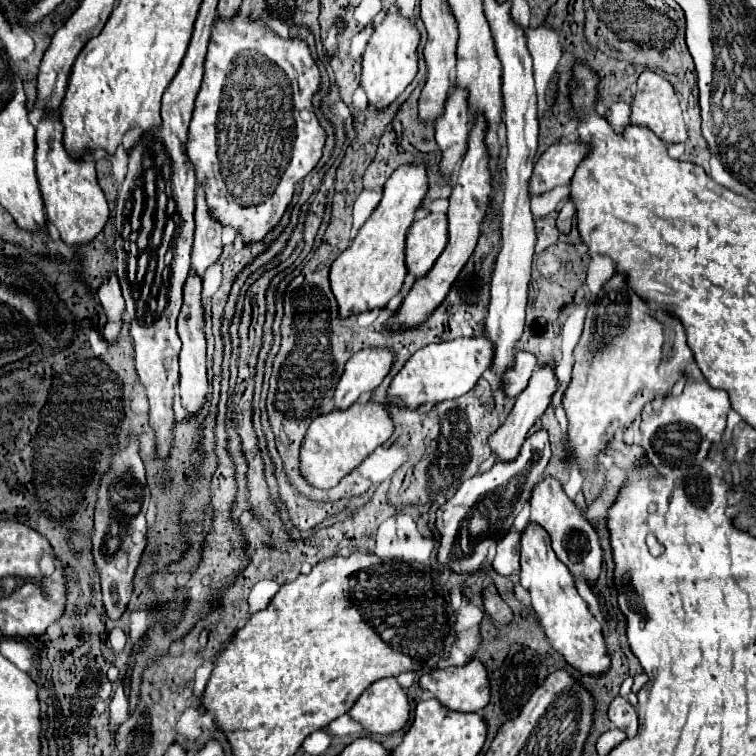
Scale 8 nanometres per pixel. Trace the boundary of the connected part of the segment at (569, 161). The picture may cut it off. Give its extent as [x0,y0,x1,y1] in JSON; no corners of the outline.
[530,142,586,194]

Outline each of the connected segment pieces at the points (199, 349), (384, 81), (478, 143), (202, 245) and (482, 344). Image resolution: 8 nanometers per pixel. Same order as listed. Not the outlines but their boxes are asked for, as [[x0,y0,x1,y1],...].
[[178,272,208,414],[360,14,420,110],[386,116,492,334],[192,186,222,276],[386,338,492,408]]

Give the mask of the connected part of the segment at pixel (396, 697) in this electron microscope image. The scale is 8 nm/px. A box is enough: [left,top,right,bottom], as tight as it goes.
[348,678,410,734]

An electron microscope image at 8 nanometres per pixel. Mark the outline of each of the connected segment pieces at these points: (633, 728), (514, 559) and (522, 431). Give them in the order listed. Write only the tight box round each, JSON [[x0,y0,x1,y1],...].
[[608,696,638,738],[492,530,520,576],[490,366,556,462]]

